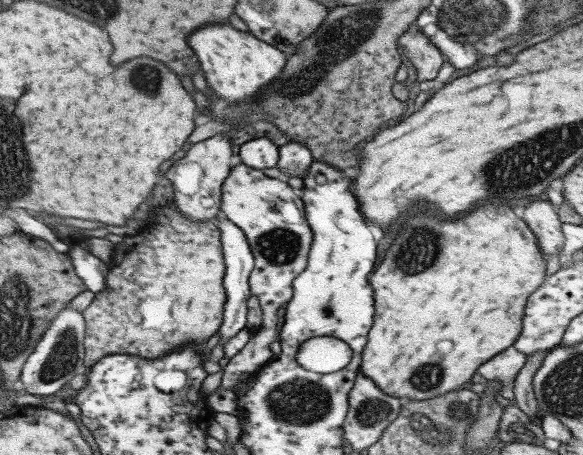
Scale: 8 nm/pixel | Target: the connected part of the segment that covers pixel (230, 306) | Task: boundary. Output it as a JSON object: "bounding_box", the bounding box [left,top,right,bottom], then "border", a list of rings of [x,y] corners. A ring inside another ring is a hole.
{"bounding_box":[212,214,253,347],"border":[[[221,214],[212,222],[215,223],[219,230],[220,248],[222,249],[225,266],[223,279],[221,281],[226,298],[223,306],[222,324],[216,332],[220,336],[220,341],[218,341],[217,344],[222,347],[231,336],[234,336],[239,330],[247,326],[246,300],[248,300],[250,296],[247,278],[249,277],[250,271],[253,269],[253,256],[243,230],[240,230],[240,228],[230,222],[230,220],[226,220]]]}

